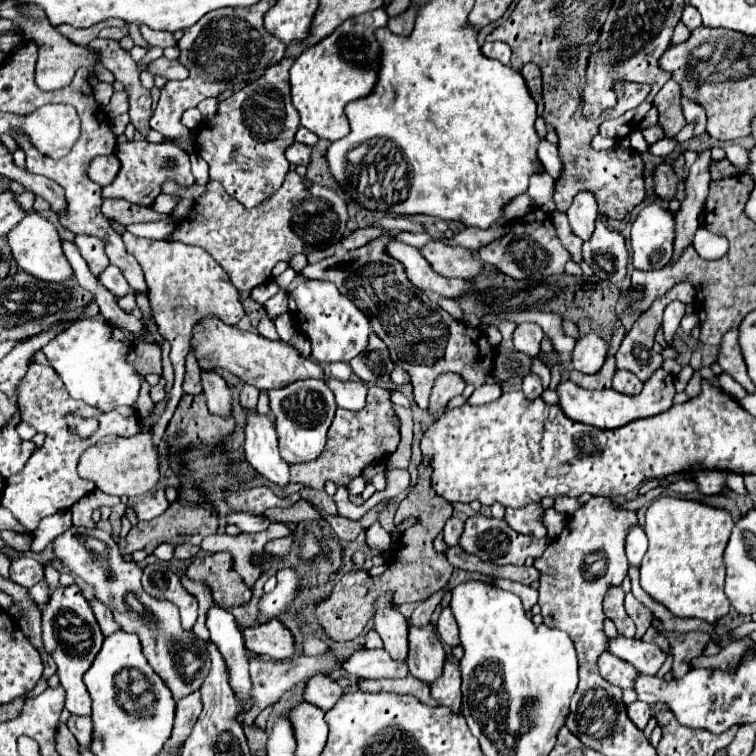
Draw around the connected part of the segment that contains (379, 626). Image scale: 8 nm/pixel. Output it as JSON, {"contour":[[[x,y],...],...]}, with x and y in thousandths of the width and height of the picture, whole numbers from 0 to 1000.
{"contour":[[[507,788],[496,799],[496,833],[504,841],[509,860],[520,873],[536,873],[541,849],[538,849],[538,820],[522,810],[520,799],[515,799],[515,788]]]}

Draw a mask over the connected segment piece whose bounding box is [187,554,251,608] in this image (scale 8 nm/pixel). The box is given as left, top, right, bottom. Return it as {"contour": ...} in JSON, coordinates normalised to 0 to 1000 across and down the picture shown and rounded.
{"contour":[[[282,733],[271,738],[258,738],[250,749],[253,767],[269,767],[282,780],[282,794],[298,799],[300,804],[327,799],[332,794],[332,780],[324,775],[321,765],[313,762],[308,751],[306,733]]]}

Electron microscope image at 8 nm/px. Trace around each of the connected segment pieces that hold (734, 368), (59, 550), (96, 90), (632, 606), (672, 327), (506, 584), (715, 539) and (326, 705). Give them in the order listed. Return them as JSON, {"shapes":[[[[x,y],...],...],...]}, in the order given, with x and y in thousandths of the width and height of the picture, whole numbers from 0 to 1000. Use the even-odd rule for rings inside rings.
{"shapes":[[[[964,437],[959,442],[959,450],[954,452],[954,466],[951,466],[951,484],[956,487],[956,492],[962,492],[964,497],[970,497],[991,521],[999,519],[999,511],[993,505],[993,500],[988,497],[988,484],[980,468],[980,458],[978,458],[978,439],[975,437]]],[[[94,696],[86,706],[73,712],[70,725],[75,738],[83,743],[83,749],[91,751],[94,759],[120,772],[126,778],[126,788],[139,794],[139,799],[144,799],[160,833],[184,841],[189,868],[194,870],[197,881],[216,897],[218,907],[229,918],[229,926],[239,926],[247,918],[266,910],[279,884],[276,860],[274,860],[276,849],[258,844],[255,833],[239,831],[237,804],[231,799],[226,799],[224,794],[208,794],[189,780],[187,775],[189,751],[163,738],[157,722],[149,717],[149,712],[142,704],[131,698],[115,701],[115,698]],[[120,714],[128,714],[128,720],[123,720]]],[[[131,108],[123,116],[123,126],[128,138],[134,142],[140,140],[151,123],[149,114],[146,110]]],[[[835,783],[827,788],[827,807],[829,807],[829,812],[837,817],[837,823],[840,823],[840,828],[843,828],[843,833],[840,833],[840,844],[845,847],[851,839],[853,839],[853,833],[861,828],[861,823],[864,823],[864,812],[861,812],[861,807],[856,804],[856,802],[851,802]]],[[[890,399],[885,402],[885,407],[880,407],[880,415],[877,415],[877,439],[880,439],[880,450],[882,450],[882,458],[888,460],[890,458],[890,444],[898,434],[898,426],[906,415],[906,402],[903,399]]],[[[660,765],[649,767],[649,772],[657,775],[657,778],[665,778],[665,780],[673,780],[673,783],[684,786],[692,794],[692,804],[694,807],[702,807],[710,799],[710,788],[713,786],[702,775],[694,775],[694,772],[687,772],[687,770],[676,770],[676,767],[660,767]]],[[[890,656],[864,661],[853,683],[858,728],[848,743],[848,778],[898,817],[927,817],[946,825],[964,810],[964,796],[956,786],[956,728],[967,698],[970,688],[962,675]]],[[[419,892],[409,899],[406,910],[403,910],[403,926],[417,931],[419,937],[425,937],[427,942],[433,942],[435,937],[440,937],[440,931],[446,931],[446,926],[454,921],[454,907],[448,907],[443,899],[438,899],[435,894]]]]}

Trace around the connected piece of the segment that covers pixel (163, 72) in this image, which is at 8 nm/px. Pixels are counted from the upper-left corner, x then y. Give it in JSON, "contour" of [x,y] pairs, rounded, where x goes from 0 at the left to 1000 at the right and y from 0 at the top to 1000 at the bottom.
{"contour":[[[210,77],[202,85],[197,85],[197,95],[210,98],[221,106],[242,106],[245,101],[250,101],[247,90],[237,79],[224,79],[224,77]]]}

